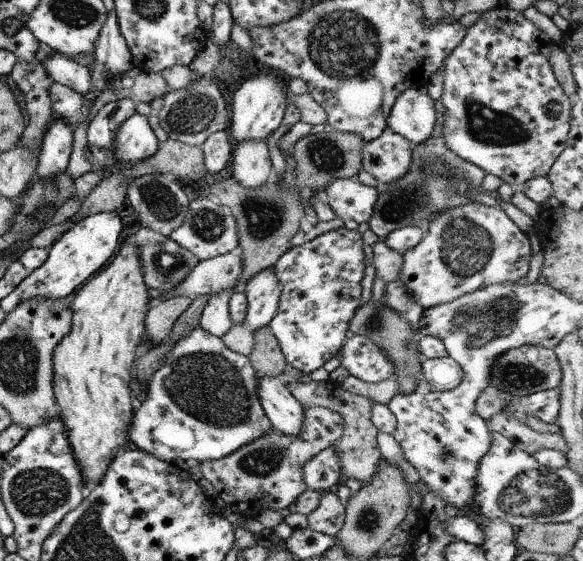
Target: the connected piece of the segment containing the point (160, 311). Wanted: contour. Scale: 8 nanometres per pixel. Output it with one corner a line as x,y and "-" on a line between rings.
183,295
167,297
160,303
153,304
146,312
146,332
149,339
157,346
171,332
175,321
192,303
192,298

